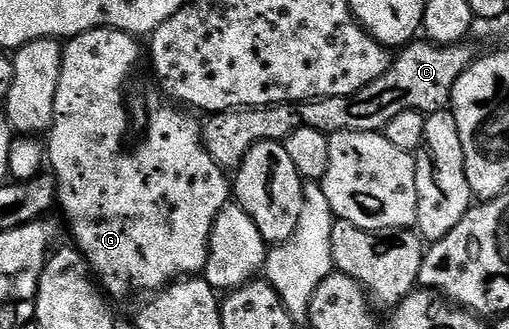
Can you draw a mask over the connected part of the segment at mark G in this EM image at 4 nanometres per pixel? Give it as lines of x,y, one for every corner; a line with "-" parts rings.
100,28
104,30
88,30
77,38
72,38
64,46
64,59
62,60
62,76
58,80
58,96
54,96
54,120
52,129
46,138
46,162
50,167
50,173
56,178
56,197
59,209
64,209
68,217
68,226
72,229
72,238
75,249
80,251
81,256
88,261
88,267
99,285
113,299
124,298
137,290
143,296
152,296
165,289
169,284
183,280
189,276
203,275
208,264
208,245
212,236
214,222
225,206
229,205
234,194
234,186
224,167
219,166
210,156
210,152
204,146
204,131
202,122
196,118
195,113
181,108
176,104
167,104
151,111
148,116
148,125
143,131
144,139
137,144
136,150
124,150
124,137
130,131
130,117
126,105
126,93
124,85
128,77
136,70
140,62
140,46
135,42
133,35
126,30
114,30
111,28

